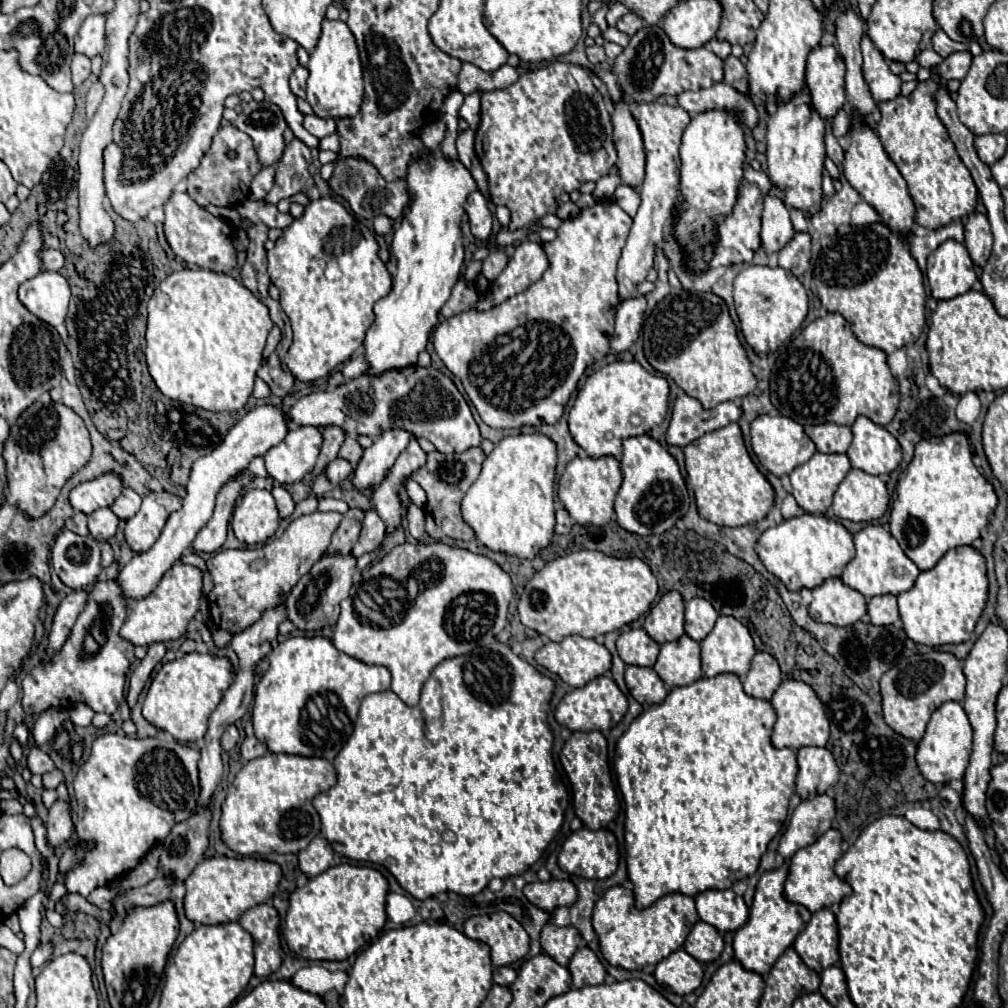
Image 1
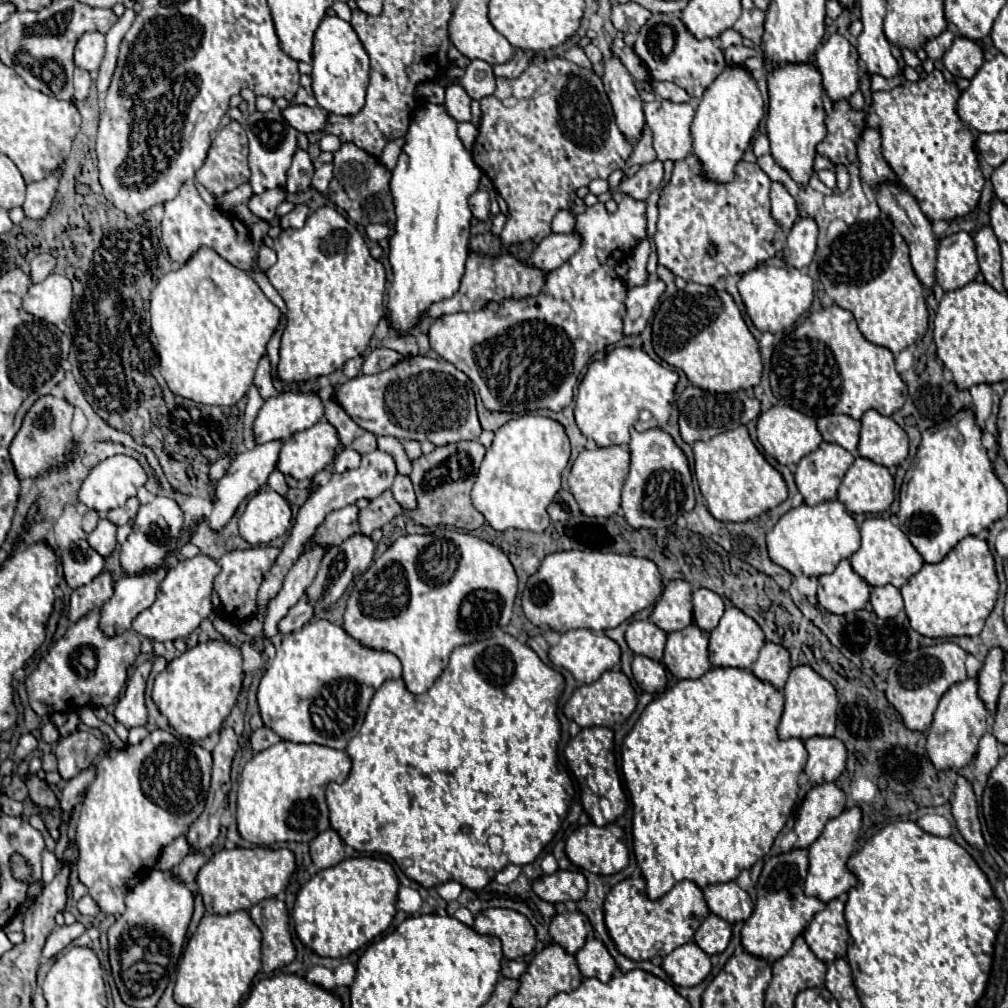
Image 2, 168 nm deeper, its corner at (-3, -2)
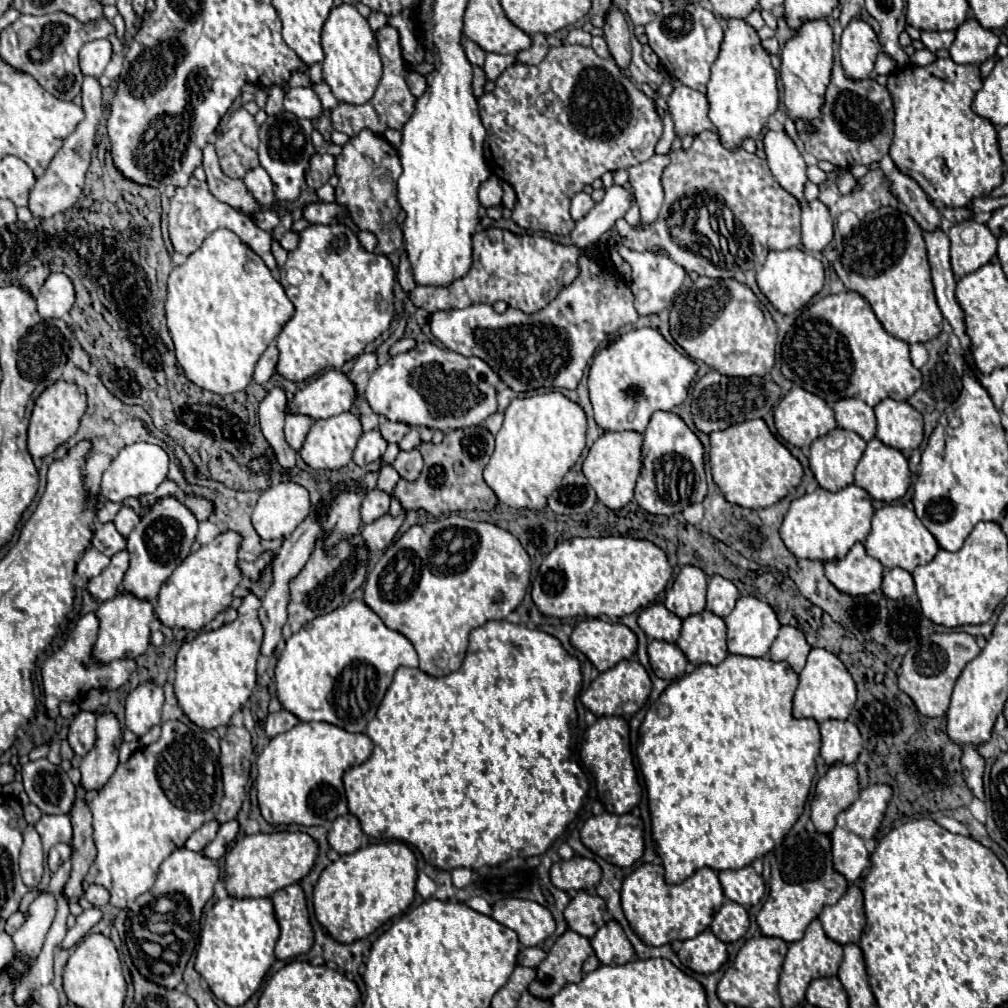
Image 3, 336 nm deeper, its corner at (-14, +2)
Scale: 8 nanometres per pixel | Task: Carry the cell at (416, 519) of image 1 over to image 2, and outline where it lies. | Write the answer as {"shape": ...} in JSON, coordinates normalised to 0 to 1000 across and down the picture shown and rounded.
{"shape":[[[393,472],[391,482],[389,482],[389,490],[393,494],[393,498],[401,504],[401,506],[413,506],[415,498],[413,498],[413,490],[409,486],[409,478],[405,472]]]}

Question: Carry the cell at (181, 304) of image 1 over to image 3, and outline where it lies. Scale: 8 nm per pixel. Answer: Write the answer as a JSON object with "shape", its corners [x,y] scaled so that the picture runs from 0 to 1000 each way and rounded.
{"shape":[[[213,228],[203,240],[186,256],[184,262],[174,264],[166,284],[166,323],[174,339],[174,353],[186,375],[201,387],[213,391],[239,389],[251,375],[253,361],[263,345],[277,333],[283,319],[293,312],[293,304],[285,296],[281,284],[271,276],[257,252],[239,240],[229,228]]]}

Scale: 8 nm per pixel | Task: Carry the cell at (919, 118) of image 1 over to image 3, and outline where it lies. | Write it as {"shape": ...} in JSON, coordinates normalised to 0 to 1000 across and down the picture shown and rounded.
{"shape":[[[930,58],[920,65],[900,65],[880,73],[880,87],[888,103],[888,133],[882,155],[888,165],[906,177],[924,198],[932,198],[941,206],[959,204],[965,196],[979,194],[995,181],[997,163],[991,153],[987,125],[963,109],[965,95],[975,85],[971,65],[947,63],[943,58]]]}

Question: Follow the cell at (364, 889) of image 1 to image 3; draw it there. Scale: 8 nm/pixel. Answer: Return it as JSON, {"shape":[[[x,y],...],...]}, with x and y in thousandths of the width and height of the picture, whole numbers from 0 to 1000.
{"shape":[[[376,835],[366,837],[362,841],[352,843],[350,847],[340,847],[336,853],[328,855],[316,869],[316,875],[313,877],[311,885],[311,901],[314,913],[324,921],[332,933],[358,933],[370,927],[374,921],[378,921],[388,911],[400,907],[410,891],[412,891],[412,873],[414,873],[414,853],[410,843],[400,835]]]}

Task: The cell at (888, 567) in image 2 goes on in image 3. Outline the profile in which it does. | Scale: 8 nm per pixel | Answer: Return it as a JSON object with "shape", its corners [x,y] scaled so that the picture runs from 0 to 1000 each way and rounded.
{"shape":[[[884,500],[884,502],[876,502],[868,508],[866,524],[858,536],[858,546],[866,554],[870,554],[880,565],[892,562],[896,565],[906,567],[912,560],[920,560],[926,556],[926,552],[932,546],[932,540],[906,506],[902,506],[900,502]]]}

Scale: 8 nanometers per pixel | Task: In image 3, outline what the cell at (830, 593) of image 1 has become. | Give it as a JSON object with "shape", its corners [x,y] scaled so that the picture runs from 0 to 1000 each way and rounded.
{"shape":[[[850,538],[838,554],[818,558],[818,571],[824,575],[824,579],[844,591],[872,585],[876,565],[876,560],[862,552],[854,538]]]}

